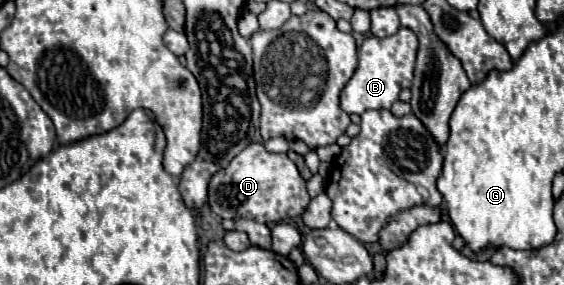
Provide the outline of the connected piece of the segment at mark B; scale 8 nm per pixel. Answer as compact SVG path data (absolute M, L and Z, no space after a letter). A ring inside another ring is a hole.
M399 28L397 34L387 38L369 36L359 48L359 66L351 80L341 90L341 108L347 114L363 114L365 110L381 110L391 108L391 104L399 98L403 88L411 86L413 66L415 66L417 38L413 30Z

